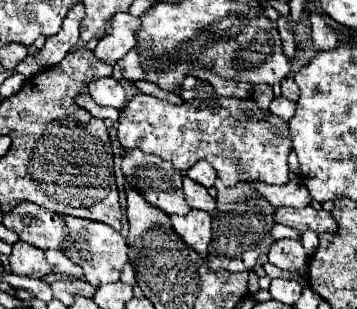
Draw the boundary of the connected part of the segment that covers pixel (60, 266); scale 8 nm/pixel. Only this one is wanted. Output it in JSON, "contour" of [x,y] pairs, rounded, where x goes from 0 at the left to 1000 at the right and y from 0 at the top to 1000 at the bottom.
{"contour":[[[134,806],[126,825],[132,848],[148,864],[151,887],[196,887],[216,903],[238,906],[224,861],[207,854],[174,812]]]}

